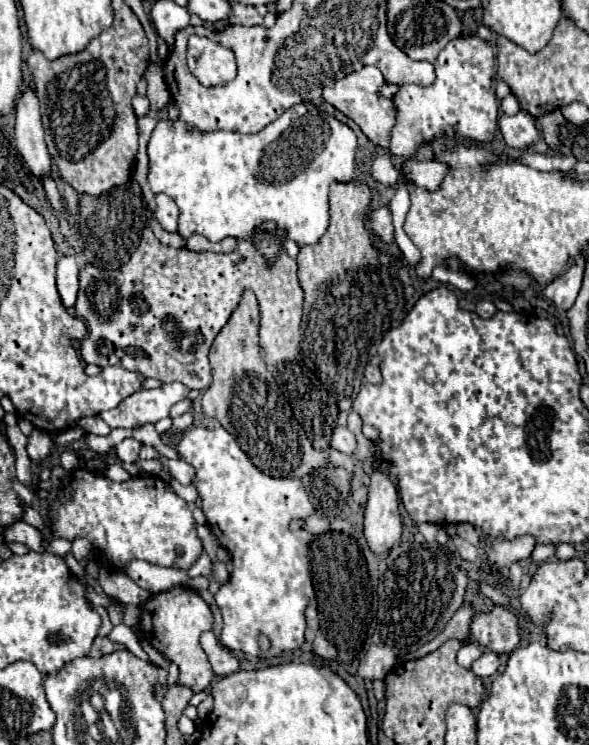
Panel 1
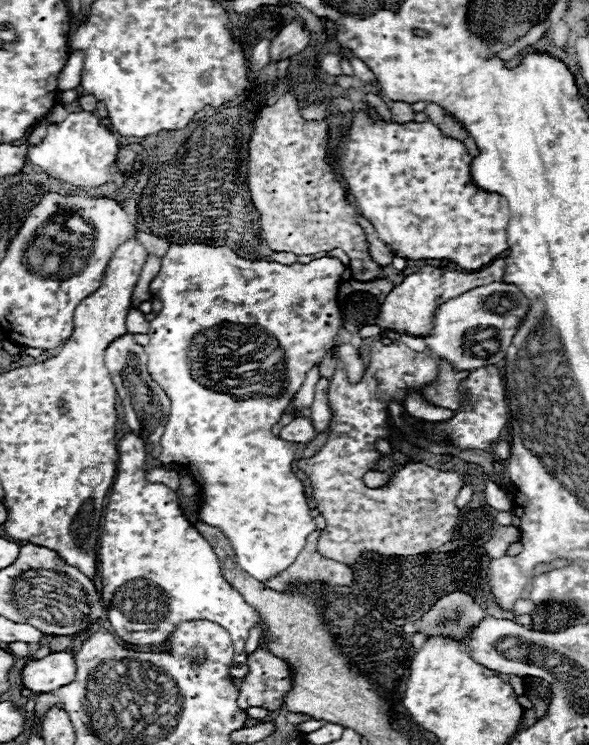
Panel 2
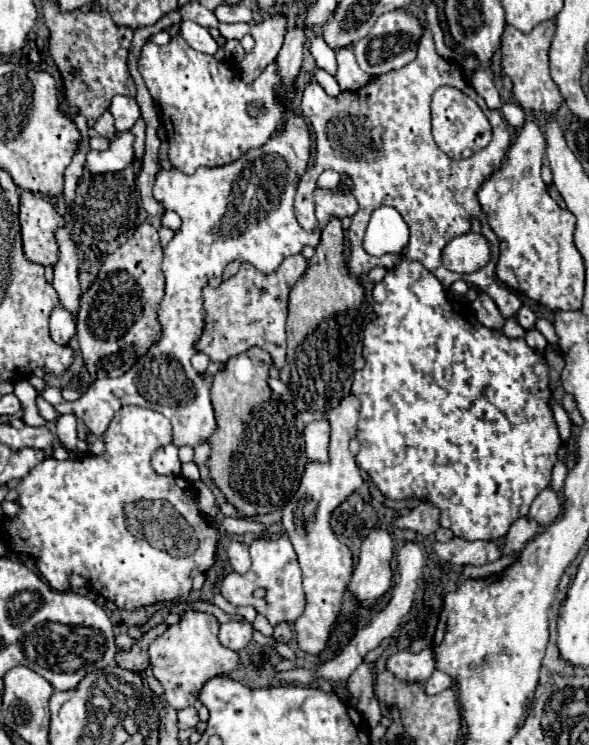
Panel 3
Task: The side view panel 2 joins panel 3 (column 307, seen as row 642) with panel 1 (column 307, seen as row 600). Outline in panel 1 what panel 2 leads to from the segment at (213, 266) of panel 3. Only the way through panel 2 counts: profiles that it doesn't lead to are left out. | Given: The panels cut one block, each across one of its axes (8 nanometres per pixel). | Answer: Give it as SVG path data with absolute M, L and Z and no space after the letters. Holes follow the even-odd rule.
M296 104L292 106L288 112L284 112L280 118L276 118L272 124L268 124L264 130L260 130L258 134L254 136L244 136L244 134L238 134L238 132L224 132L224 130L218 130L218 132L188 132L190 128L182 122L182 120L158 120L150 140L148 140L148 158L150 158L150 186L152 186L152 192L158 194L158 192L164 192L168 194L180 208L180 218L178 218L178 234L188 240L192 234L202 234L206 236L210 242L220 242L228 236L236 238L236 240L250 240L254 242L254 232L258 232L258 226L266 220L272 220L276 222L276 228L278 230L284 230L284 236L272 236L270 232L264 232L260 240L256 240L256 246L258 246L258 252L264 260L276 260L282 252L282 244L286 240L292 240L296 242L300 248L308 246L308 244L316 244L322 234L326 232L328 228L328 188L332 182L350 182L354 178L354 154L356 154L356 134L344 126L342 122L338 122L334 116L318 110L314 104Z

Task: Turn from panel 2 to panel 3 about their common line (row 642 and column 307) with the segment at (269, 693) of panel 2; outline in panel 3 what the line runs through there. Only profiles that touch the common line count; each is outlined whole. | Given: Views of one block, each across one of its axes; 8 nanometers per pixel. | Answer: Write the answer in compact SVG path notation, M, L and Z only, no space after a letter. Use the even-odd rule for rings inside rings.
M302 254L288 256L280 268L272 274L258 272L250 262L242 262L240 272L230 280L224 280L218 288L204 288L204 308L208 324L196 348L208 354L214 362L226 362L252 346L264 348L272 354L274 366L282 368L286 358L286 318L288 318L288 294L300 280L308 266Z

